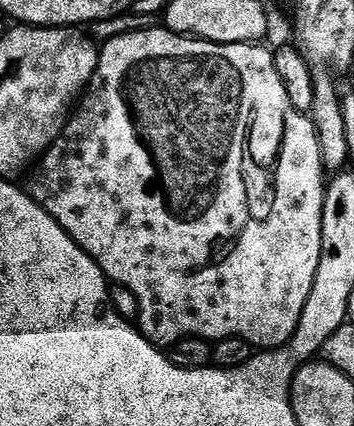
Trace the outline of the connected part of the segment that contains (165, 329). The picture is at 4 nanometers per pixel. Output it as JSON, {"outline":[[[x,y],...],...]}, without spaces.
{"outline":[[[149,25],[144,29],[137,29],[135,32],[113,36],[111,40],[102,42],[98,50],[97,70],[93,72],[93,77],[89,80],[89,88],[85,90],[79,101],[81,110],[78,113],[76,110],[70,116],[69,120],[65,122],[65,130],[61,132],[60,137],[57,138],[57,142],[40,158],[39,166],[41,165],[41,170],[34,175],[33,182],[27,185],[28,192],[31,194],[33,200],[38,201],[73,236],[74,243],[100,265],[106,278],[114,286],[131,291],[136,295],[139,310],[139,328],[152,345],[172,347],[187,337],[200,337],[202,339],[241,337],[244,341],[250,341],[251,344],[255,347],[260,347],[262,350],[276,351],[288,345],[301,322],[305,304],[311,295],[311,287],[315,283],[315,271],[319,271],[327,170],[321,162],[321,144],[317,138],[317,128],[313,125],[312,116],[306,115],[302,110],[295,108],[291,104],[291,95],[287,95],[287,87],[283,87],[283,79],[277,70],[274,54],[272,52],[268,53],[265,47],[261,43],[216,44],[213,41],[203,41],[198,38],[186,37],[185,34],[177,34],[164,25],[158,25],[158,27]]]}

